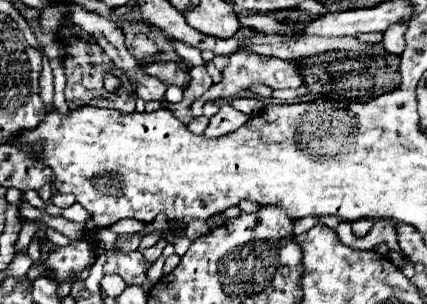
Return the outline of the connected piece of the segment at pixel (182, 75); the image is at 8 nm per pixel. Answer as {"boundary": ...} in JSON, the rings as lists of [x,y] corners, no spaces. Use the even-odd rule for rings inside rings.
{"boundary":[[[153,62],[153,64],[143,64],[143,68],[145,74],[159,78],[167,86],[187,88],[191,82],[191,76],[187,72],[181,72],[181,68],[177,68],[175,62]]]}

